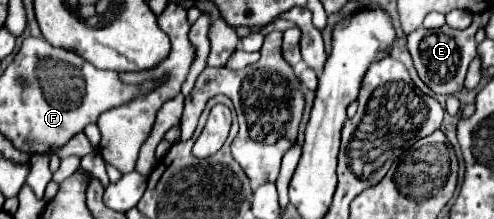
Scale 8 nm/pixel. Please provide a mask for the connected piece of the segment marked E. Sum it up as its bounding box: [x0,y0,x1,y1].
[408,24,478,94]

